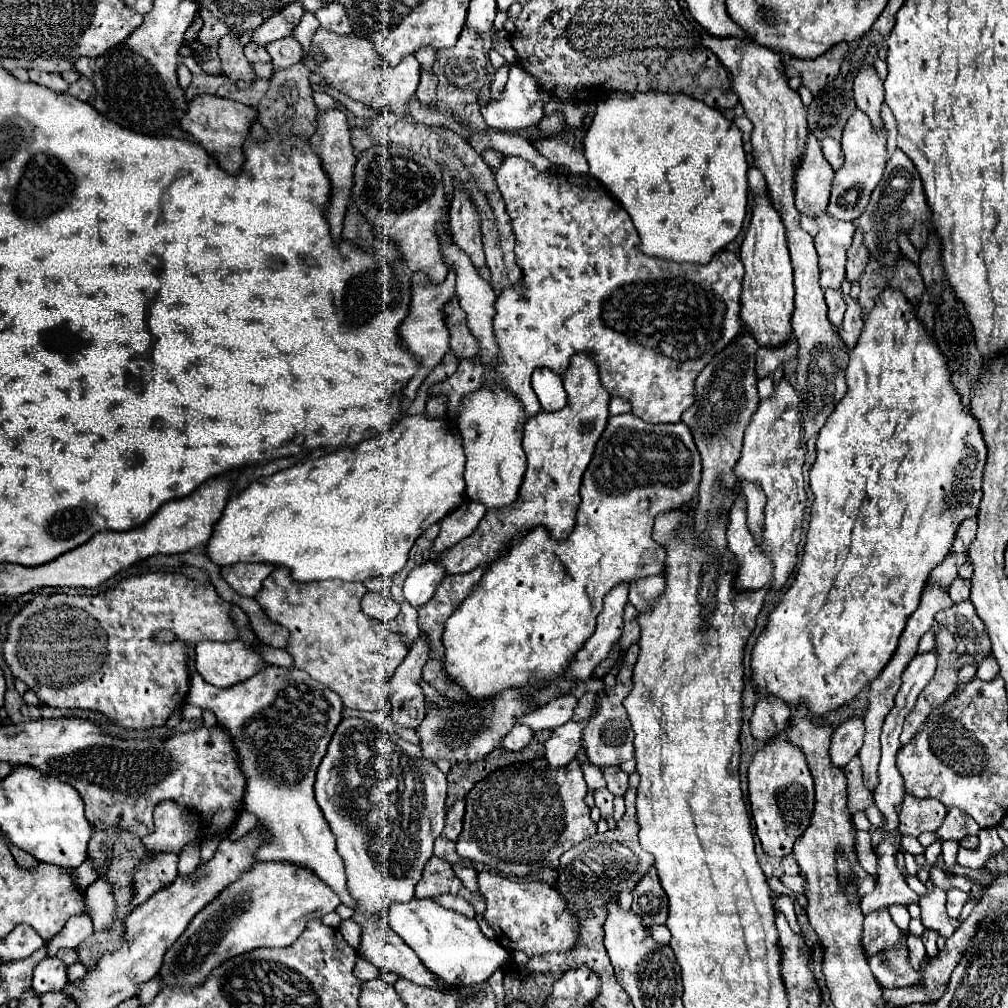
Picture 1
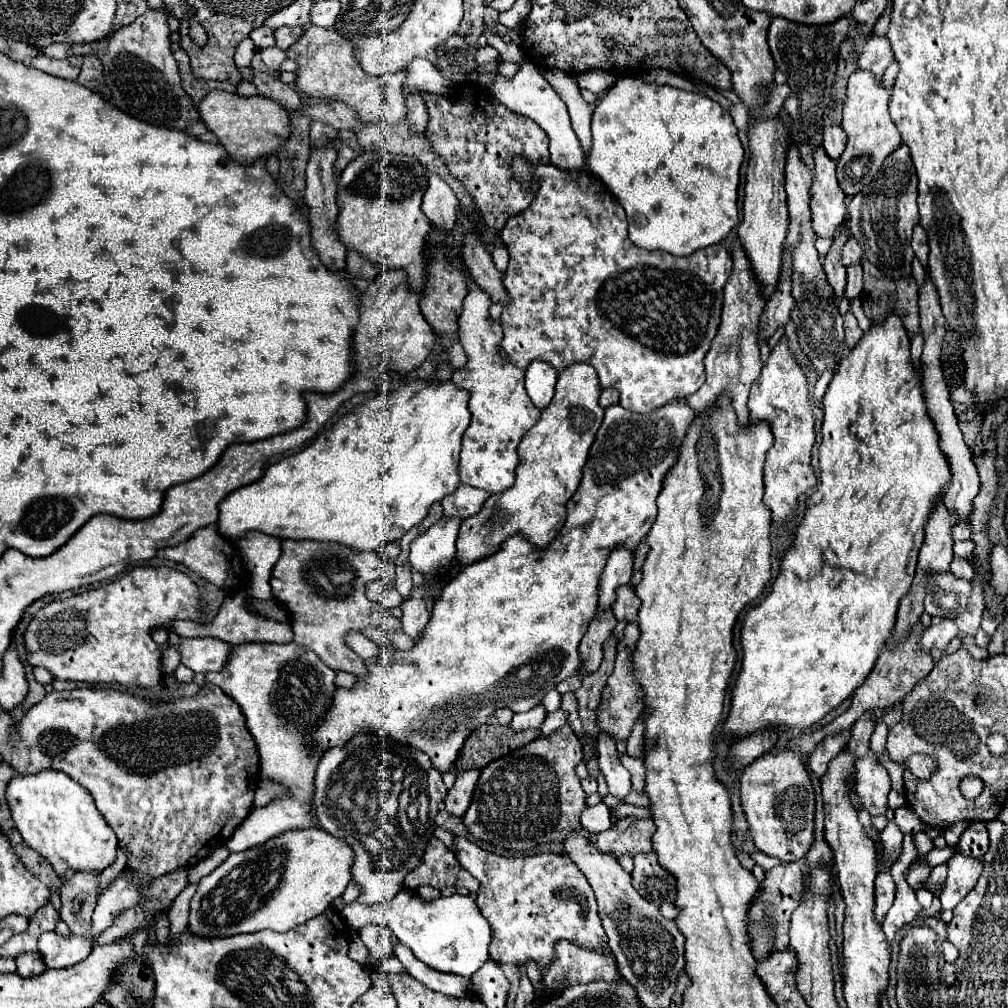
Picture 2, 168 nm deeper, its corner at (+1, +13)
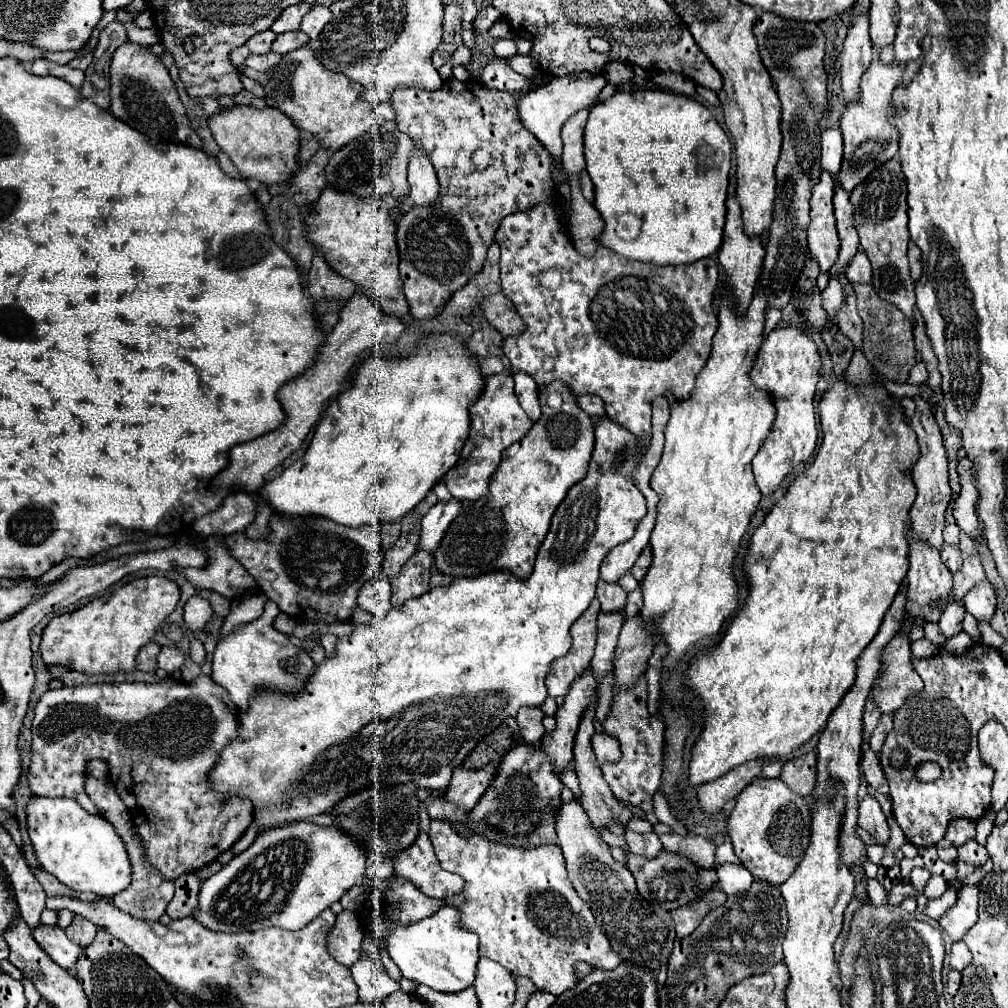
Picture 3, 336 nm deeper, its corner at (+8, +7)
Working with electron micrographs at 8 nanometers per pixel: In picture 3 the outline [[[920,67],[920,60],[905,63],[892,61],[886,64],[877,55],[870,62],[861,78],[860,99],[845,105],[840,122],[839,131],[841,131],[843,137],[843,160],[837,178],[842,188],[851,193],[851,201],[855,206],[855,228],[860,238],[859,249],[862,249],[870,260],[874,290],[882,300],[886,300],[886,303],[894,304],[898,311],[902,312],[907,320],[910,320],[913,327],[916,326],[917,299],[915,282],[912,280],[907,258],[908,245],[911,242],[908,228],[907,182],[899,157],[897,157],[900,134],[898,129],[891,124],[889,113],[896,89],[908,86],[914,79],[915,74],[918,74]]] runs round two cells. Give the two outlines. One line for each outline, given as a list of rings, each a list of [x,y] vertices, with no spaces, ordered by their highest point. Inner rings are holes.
[[[876,55],[864,71],[860,82],[860,99],[845,105],[839,126],[843,137],[843,160],[837,179],[846,192],[851,193],[875,168],[897,157],[900,134],[889,117],[893,94],[898,87],[908,86],[920,67],[920,60],[905,63],[892,61],[886,64]]]
[[[894,157],[870,172],[863,182],[854,187],[851,201],[855,206],[855,228],[862,249],[870,260],[873,271],[873,288],[882,300],[894,304],[899,312],[916,326],[916,293],[907,258],[911,242],[907,205],[907,182],[899,157]]]

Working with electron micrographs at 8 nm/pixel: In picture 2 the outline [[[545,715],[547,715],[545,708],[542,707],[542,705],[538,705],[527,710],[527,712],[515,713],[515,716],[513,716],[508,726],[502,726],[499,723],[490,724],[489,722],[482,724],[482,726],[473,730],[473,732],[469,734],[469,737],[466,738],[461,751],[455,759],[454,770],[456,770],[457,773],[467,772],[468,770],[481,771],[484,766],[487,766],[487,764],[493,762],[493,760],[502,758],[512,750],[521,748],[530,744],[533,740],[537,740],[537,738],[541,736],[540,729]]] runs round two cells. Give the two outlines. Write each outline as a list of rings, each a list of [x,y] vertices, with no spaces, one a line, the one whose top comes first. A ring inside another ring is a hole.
[[[542,705],[535,706],[527,712],[515,713],[508,725],[512,731],[523,731],[528,729],[540,730],[547,712]]]
[[[485,723],[466,738],[454,763],[457,773],[482,770],[484,766],[540,738],[540,730],[512,731],[499,723]]]

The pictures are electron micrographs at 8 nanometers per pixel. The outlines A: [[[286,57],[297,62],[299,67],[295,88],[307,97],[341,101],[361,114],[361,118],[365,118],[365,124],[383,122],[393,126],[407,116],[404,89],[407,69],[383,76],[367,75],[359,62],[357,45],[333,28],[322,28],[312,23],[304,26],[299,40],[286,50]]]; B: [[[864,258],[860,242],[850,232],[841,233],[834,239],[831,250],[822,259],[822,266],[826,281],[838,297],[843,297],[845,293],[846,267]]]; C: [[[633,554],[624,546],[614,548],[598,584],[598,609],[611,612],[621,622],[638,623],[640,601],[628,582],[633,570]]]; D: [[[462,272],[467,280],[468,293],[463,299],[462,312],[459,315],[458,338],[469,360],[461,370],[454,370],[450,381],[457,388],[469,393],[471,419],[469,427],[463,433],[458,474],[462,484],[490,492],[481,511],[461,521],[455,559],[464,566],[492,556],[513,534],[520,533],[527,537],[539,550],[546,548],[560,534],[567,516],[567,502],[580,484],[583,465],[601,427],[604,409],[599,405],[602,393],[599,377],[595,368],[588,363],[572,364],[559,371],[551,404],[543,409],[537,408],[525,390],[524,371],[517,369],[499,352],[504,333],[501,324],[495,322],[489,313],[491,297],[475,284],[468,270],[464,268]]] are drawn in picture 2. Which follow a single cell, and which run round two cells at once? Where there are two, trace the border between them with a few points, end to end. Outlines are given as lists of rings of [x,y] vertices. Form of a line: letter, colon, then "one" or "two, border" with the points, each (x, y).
A: one
B: two, border (847, 232), (845, 240), (840, 247), (840, 261), (846, 266)
C: two, border (627, 585), (622, 584), (616, 590), (616, 599), (611, 611)
D: two, border (540, 409), (536, 421), (517, 446), (514, 481), (503, 491), (490, 494)

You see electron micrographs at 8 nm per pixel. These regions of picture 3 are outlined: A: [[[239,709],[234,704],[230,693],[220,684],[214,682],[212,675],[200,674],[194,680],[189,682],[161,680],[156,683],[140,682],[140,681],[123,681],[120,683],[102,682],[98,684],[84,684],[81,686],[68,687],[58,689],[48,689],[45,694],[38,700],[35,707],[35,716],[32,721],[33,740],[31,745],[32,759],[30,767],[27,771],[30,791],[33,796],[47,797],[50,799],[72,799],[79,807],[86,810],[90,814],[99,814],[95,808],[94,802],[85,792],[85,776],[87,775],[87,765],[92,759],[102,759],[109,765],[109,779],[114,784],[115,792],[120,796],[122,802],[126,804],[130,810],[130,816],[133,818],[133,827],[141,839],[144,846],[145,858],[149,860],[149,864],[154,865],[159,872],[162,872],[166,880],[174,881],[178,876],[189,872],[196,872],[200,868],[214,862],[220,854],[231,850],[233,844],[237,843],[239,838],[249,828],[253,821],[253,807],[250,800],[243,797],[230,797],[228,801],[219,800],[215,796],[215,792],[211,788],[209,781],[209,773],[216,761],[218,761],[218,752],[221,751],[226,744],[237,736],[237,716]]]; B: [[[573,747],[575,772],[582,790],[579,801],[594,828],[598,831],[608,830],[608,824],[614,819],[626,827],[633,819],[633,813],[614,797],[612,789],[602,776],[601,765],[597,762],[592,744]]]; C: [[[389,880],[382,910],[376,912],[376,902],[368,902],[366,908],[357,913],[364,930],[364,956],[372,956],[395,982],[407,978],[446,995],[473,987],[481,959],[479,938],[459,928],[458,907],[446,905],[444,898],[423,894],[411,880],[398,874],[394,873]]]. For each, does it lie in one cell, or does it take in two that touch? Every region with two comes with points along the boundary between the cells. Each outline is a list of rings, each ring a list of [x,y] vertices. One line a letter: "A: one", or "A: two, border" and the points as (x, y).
A: one
B: one
C: two, border (445, 905), (428, 917), (408, 926), (396, 926), (389, 933), (387, 951), (403, 977)

